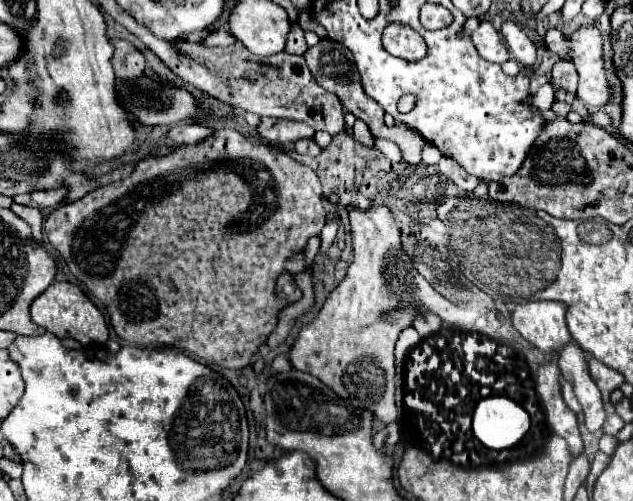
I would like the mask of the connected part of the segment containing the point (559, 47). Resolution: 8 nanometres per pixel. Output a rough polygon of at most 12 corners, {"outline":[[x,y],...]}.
{"outline":[[578,26],[570,36],[548,30],[548,52],[576,66],[578,98],[606,106],[602,32]]}

